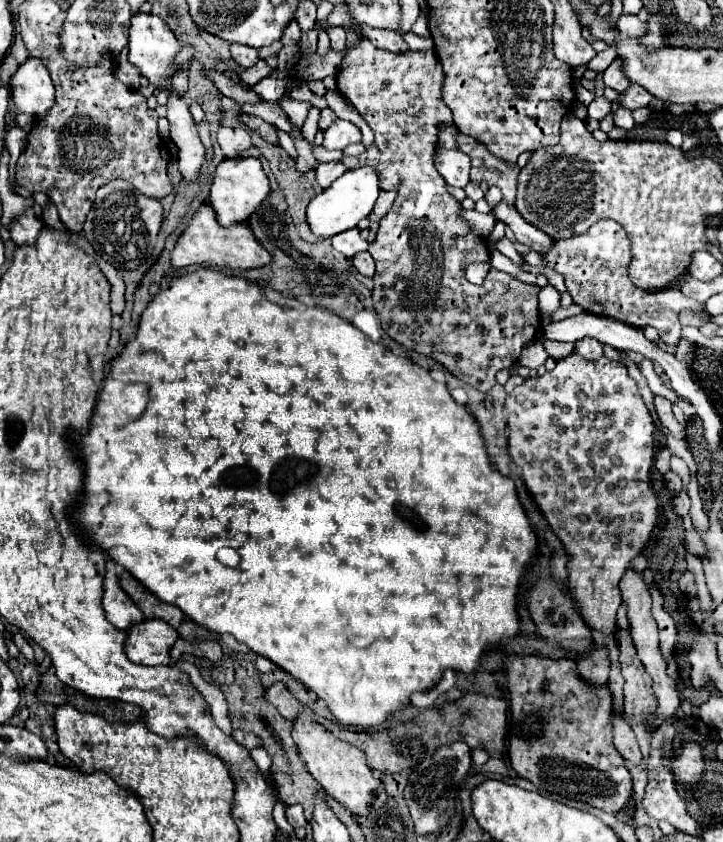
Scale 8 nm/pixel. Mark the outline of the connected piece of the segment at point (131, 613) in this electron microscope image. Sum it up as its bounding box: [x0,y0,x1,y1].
[103,559,143,629]

